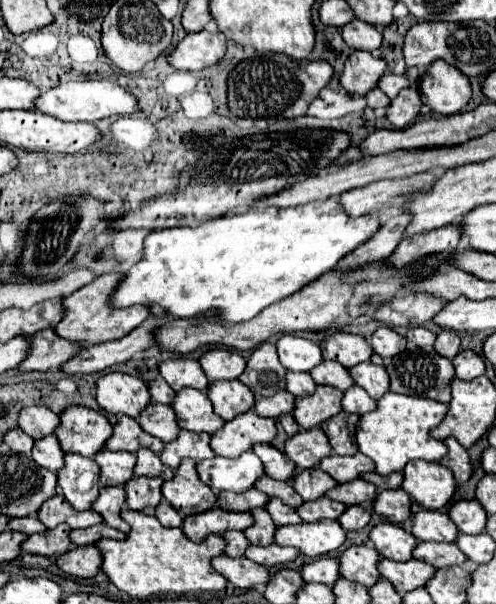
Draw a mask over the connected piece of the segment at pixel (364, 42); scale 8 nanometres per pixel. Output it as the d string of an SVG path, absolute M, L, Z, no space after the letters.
M353 19L351 23L347 23L341 29L341 35L351 49L361 49L361 51L375 51L381 47L381 41L383 41L383 35L377 27L363 23L359 19Z

